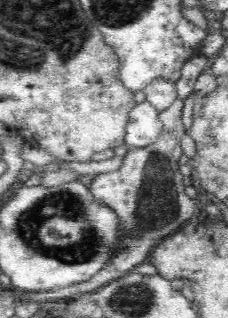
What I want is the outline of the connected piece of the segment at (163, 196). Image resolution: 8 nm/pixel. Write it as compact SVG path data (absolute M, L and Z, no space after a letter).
M177 98L173 103L169 104L167 109L158 111L158 117L162 122L161 135L155 141L152 141L151 145L147 145L146 148L131 148L125 155L125 162L121 168L95 175L92 183L89 185L93 193L99 197L99 200L106 201L107 204L111 205L111 208L117 211L126 226L126 230L132 232L132 235L126 240L127 248L125 251L119 253L111 261L111 265L114 265L121 271L129 270L134 265L143 262L147 251L151 249L155 242L163 237L167 237L168 234L175 233L175 230L179 229L177 223L184 224L187 219L192 217L195 211L200 210L198 201L184 194L182 175L179 172L179 160L184 158L181 154L179 142L185 133L182 121L183 105L183 101Z

